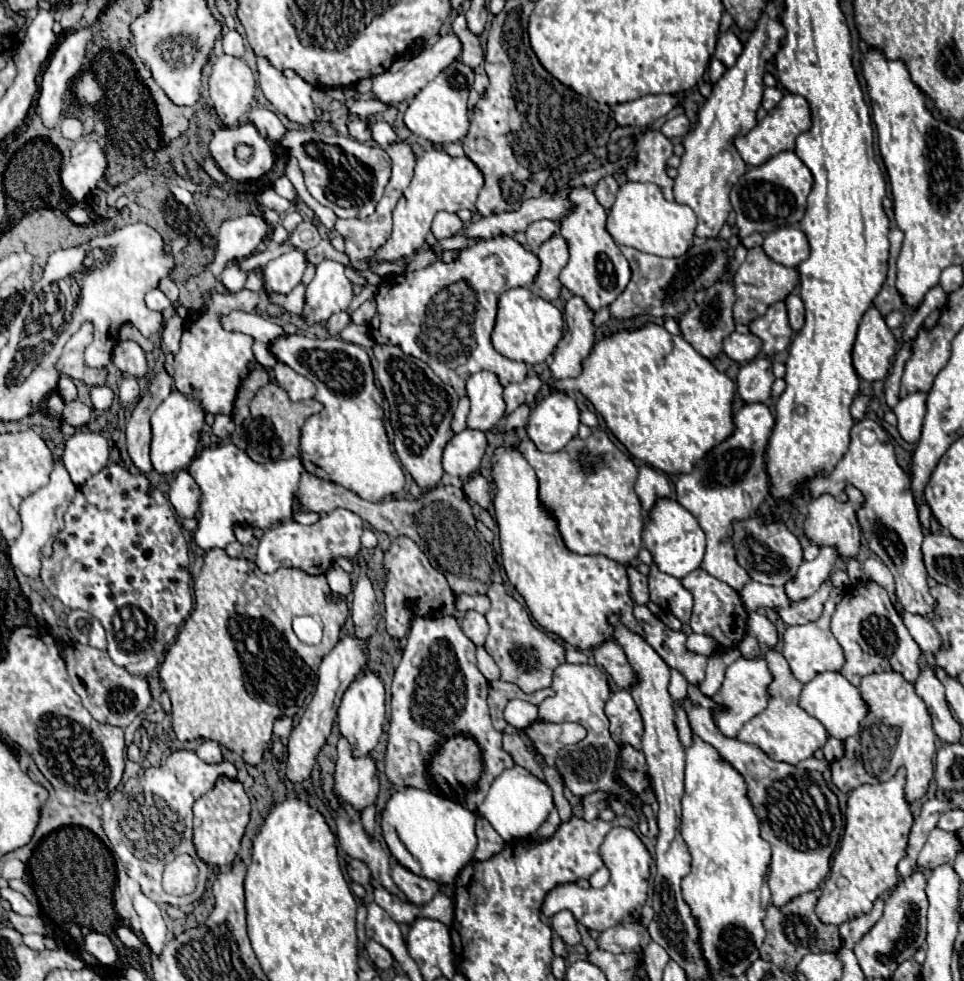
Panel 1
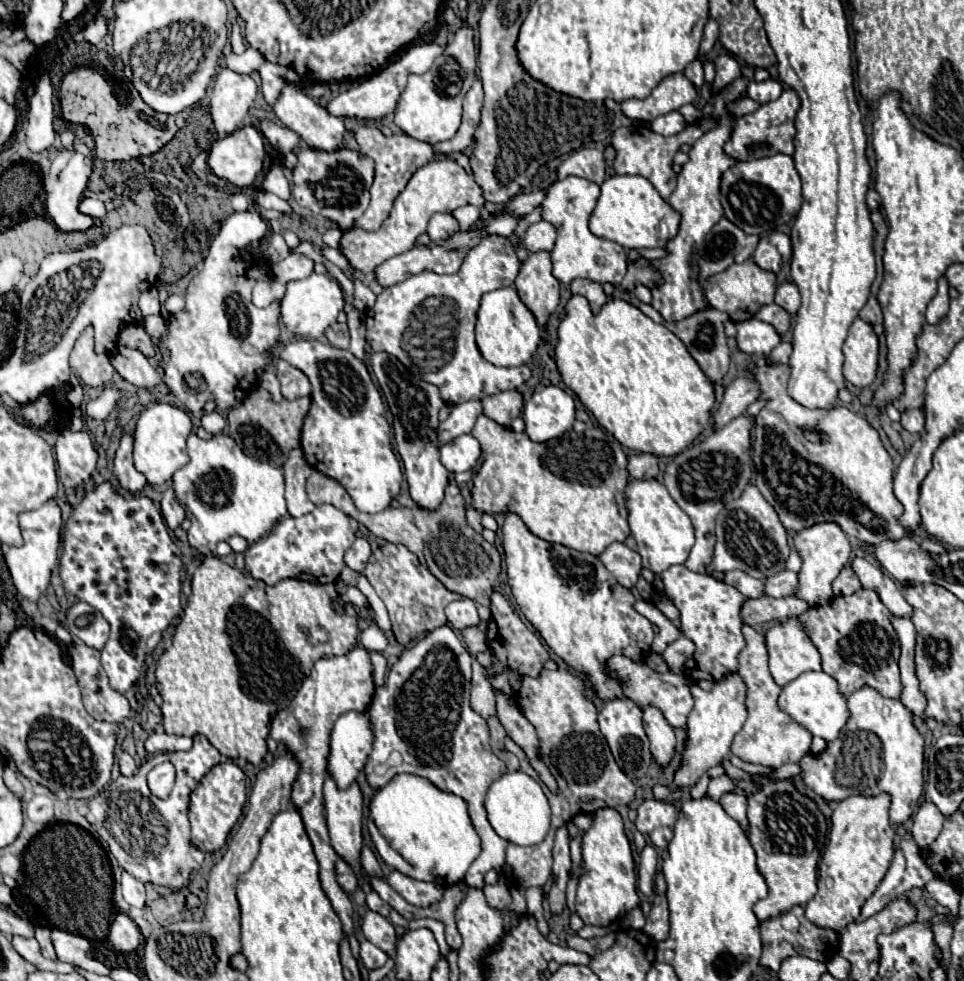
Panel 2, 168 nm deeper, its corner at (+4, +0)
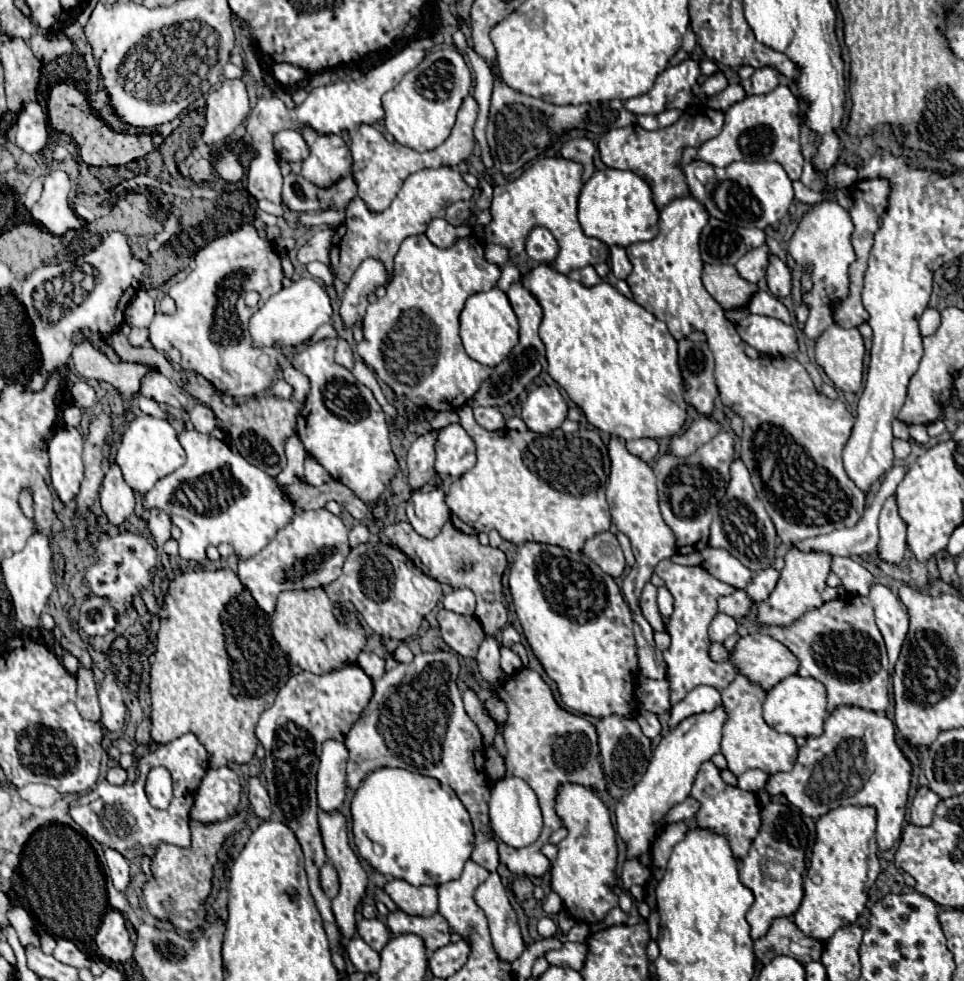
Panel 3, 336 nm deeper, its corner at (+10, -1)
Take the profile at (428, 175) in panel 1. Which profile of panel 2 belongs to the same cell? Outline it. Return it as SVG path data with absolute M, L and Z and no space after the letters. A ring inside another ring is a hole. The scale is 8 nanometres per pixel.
M454 159L428 161L412 175L406 189L396 197L390 217L382 223L382 227L374 233L360 231L360 229L346 231L340 241L340 251L346 255L346 259L350 261L350 265L354 269L358 269L362 273L370 273L378 265L382 265L386 259L412 249L418 235L422 235L426 231L428 219L434 213L454 211L464 205L476 205L480 209L484 207L484 197L482 197L480 187L476 185L476 181Z

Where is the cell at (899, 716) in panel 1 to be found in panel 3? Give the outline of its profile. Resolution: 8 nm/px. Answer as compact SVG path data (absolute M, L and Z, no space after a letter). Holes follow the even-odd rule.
M840 706L824 722L822 738L820 736L810 738L806 746L798 750L798 760L794 762L794 768L790 772L772 774L768 778L766 792L770 796L778 796L778 794L786 796L790 804L794 804L798 810L802 810L802 814L810 818L820 818L828 810L834 810L838 806L874 806L876 818L878 818L878 826L876 826L878 848L882 852L890 850L902 834L906 800L908 800L908 790L910 790L910 776L912 776L912 766L902 754L902 750L898 748L894 734L896 734L894 724L884 714L866 712L854 706Z

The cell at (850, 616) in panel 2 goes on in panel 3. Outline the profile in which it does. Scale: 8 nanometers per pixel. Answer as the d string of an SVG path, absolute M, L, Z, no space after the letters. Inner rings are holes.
M848 594L844 598L824 602L820 608L804 614L798 622L780 628L780 626L770 626L764 628L766 634L770 634L774 640L782 642L796 658L798 658L798 676L802 678L816 678L818 682L824 684L826 688L826 698L828 706L826 710L832 712L838 706L858 706L862 710L870 710L876 714L882 714L888 706L888 656L886 656L886 646L882 640L882 634L874 622L874 612L866 596L854 596Z

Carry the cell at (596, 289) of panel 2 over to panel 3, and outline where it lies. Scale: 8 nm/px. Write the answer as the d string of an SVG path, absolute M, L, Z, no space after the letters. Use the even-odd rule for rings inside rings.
M584 266L580 270L572 270L568 276L574 278L574 280L580 280L584 286L594 286L594 284L602 282L602 278L596 274L596 270L592 266Z

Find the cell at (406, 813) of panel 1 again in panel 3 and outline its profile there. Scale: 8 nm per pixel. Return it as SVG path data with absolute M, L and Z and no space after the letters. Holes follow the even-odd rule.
M378 768L370 772L354 792L350 814L360 856L380 874L402 878L412 886L438 886L458 878L474 850L472 822L454 790L410 770Z

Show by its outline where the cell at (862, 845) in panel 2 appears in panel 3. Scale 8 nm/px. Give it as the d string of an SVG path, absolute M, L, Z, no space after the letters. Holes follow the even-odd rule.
M840 806L816 820L816 842L804 878L804 898L794 914L802 934L826 942L838 928L856 922L866 908L868 890L878 878L876 810L872 806Z

